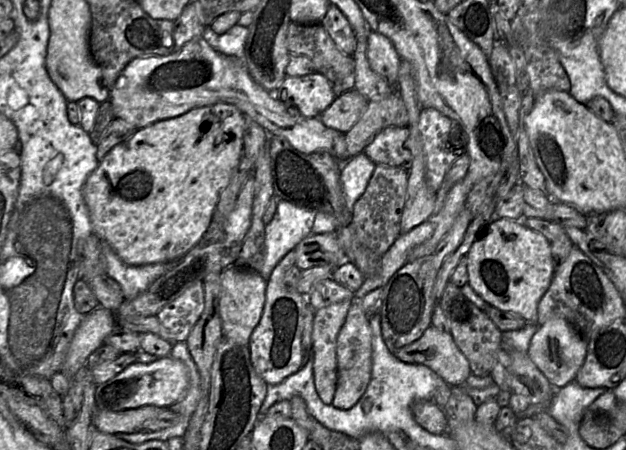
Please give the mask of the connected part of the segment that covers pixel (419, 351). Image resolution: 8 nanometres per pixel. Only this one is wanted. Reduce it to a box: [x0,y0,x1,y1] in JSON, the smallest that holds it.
[393,325,472,386]

